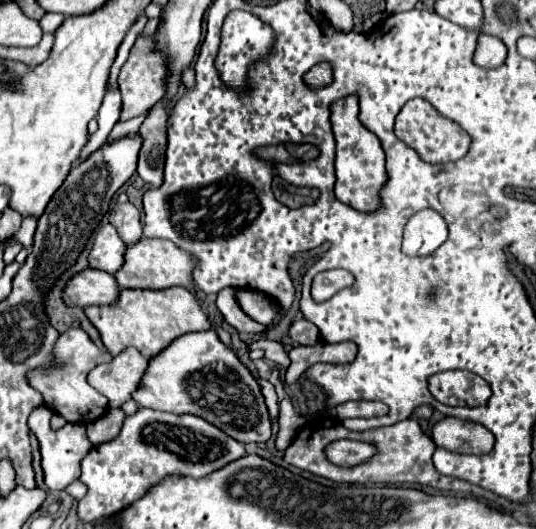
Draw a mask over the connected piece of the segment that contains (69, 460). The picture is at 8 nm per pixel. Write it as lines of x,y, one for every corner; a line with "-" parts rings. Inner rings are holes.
38,406
37,410
33,410
29,414
27,423
30,431
37,436
39,441
41,468
45,468
45,486
47,488
61,488
61,486
67,486
79,478
79,462
93,448
93,444
89,442
83,424
65,424
59,430
51,430
51,413
53,412
49,407
-
51,446
61,446
61,448
51,448
-
69,468
73,468
73,470
69,470

